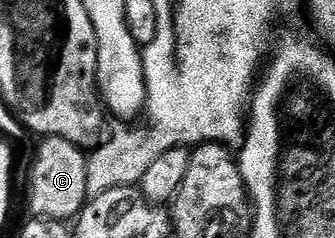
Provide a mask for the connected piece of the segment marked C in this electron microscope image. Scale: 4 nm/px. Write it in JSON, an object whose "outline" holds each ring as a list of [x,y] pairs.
{"outline":[[[44,137],[35,154],[35,163],[31,166],[31,191],[27,202],[31,205],[31,214],[36,218],[52,218],[58,222],[67,222],[79,217],[83,207],[89,201],[87,192],[87,159],[82,146],[73,144],[64,138]]]}

